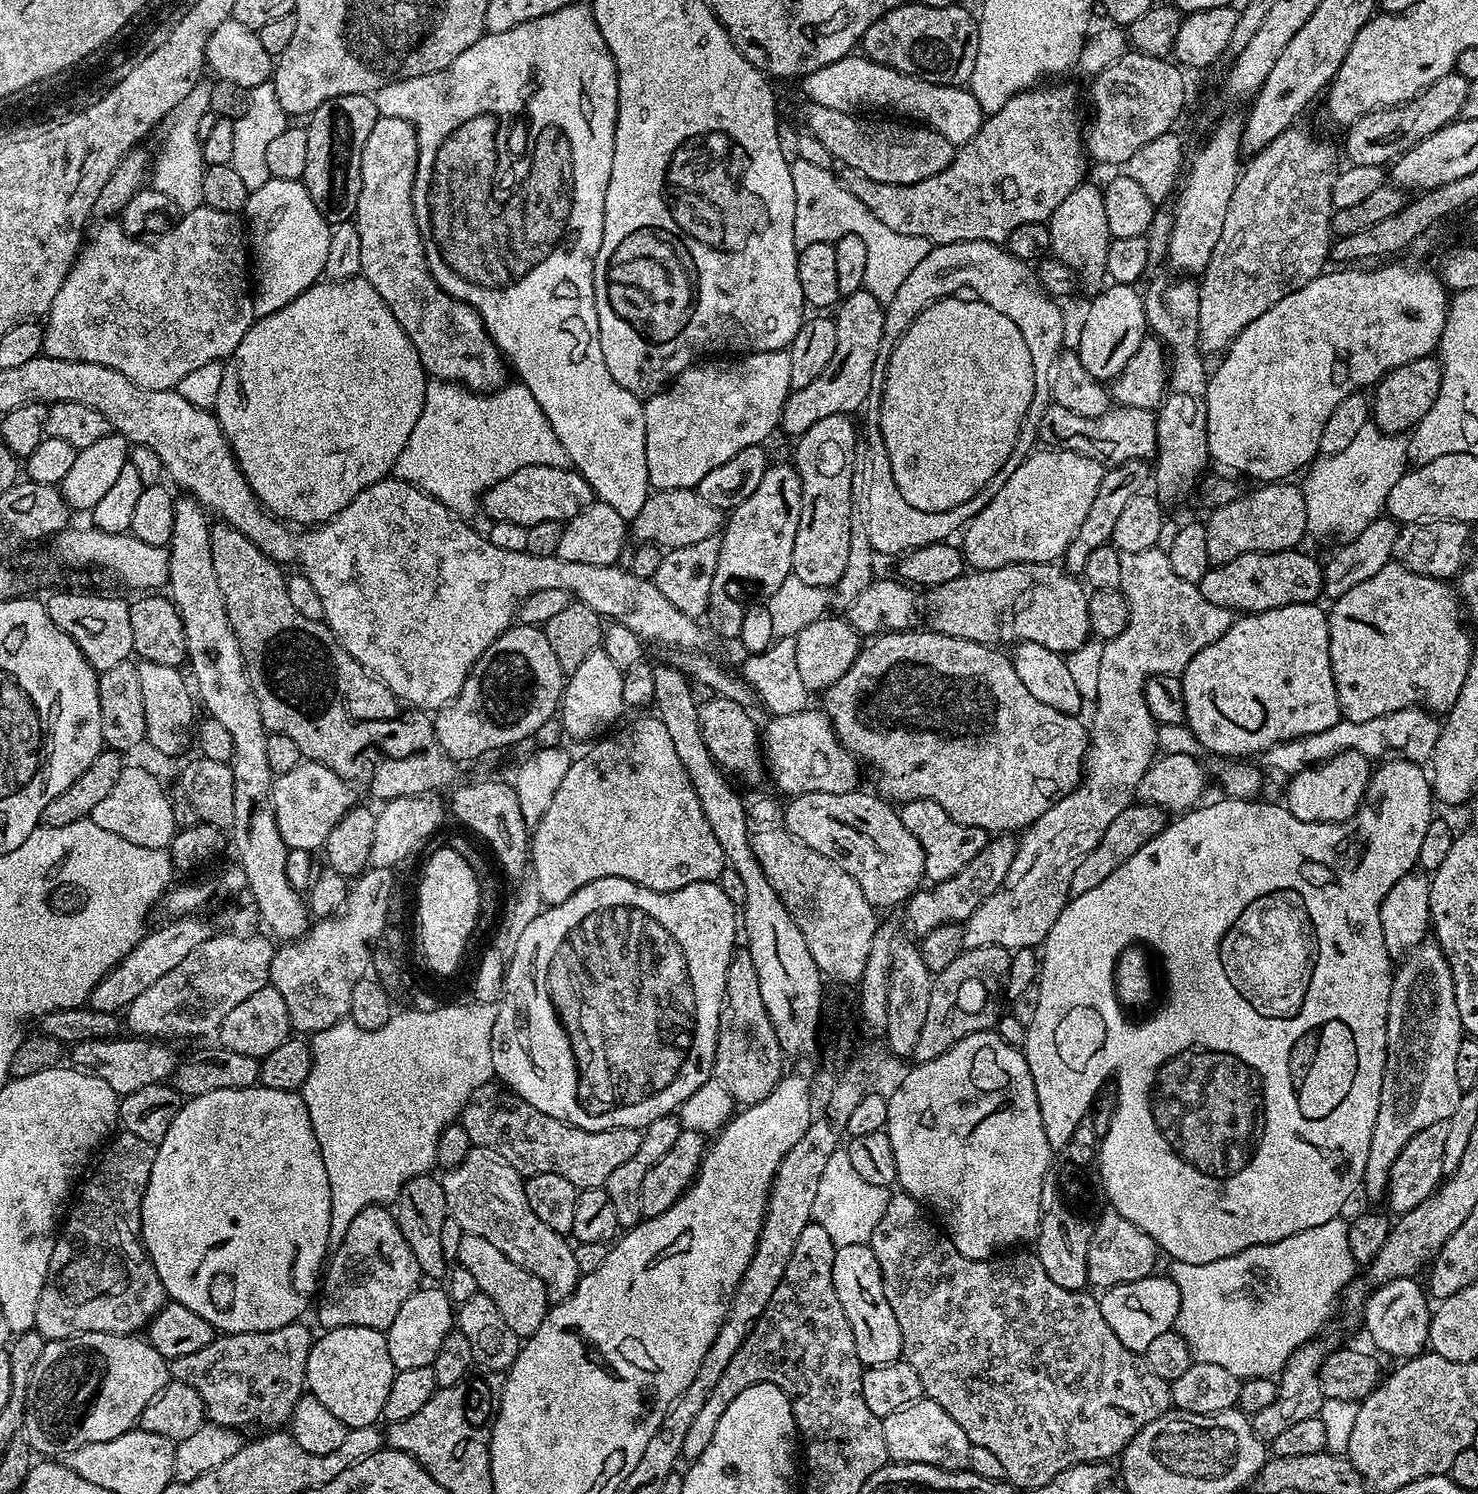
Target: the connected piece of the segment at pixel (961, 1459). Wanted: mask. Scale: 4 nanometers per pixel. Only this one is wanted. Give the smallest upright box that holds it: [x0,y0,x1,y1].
[883,1400,972,1470]

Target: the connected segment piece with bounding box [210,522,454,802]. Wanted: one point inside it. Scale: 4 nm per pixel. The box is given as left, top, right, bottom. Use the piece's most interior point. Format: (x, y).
(325, 702)

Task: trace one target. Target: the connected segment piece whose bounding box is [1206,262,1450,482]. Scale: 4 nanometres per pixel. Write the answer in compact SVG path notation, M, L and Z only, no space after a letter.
M1384 262L1381 268L1376 268L1373 272L1363 272L1360 266L1344 266L1339 270L1340 272L1331 272L1331 270L1325 271L1318 278L1311 280L1306 286L1302 286L1302 290L1294 290L1294 294L1290 294L1286 298L1282 298L1282 302L1278 302L1274 306L1270 306L1270 310L1266 310L1266 314L1262 314L1262 318L1254 318L1254 322L1250 322L1250 326L1246 326L1240 333L1236 335L1235 340L1228 345L1226 351L1223 353L1220 365L1217 366L1216 372L1214 371L1208 377L1208 393L1206 394L1206 426L1208 427L1208 455L1213 461L1216 460L1220 464L1225 464L1228 468L1233 468L1236 472L1249 472L1250 475L1256 479L1256 482L1280 482L1285 479L1284 476L1287 472L1292 472L1296 468L1296 464L1304 464L1308 466L1313 463L1314 457L1320 448L1320 439L1322 438L1322 426L1326 426L1326 418L1330 418L1330 414L1334 414L1334 406L1338 406L1338 402L1342 402L1342 398L1346 398L1350 393L1356 390L1368 390L1373 386L1380 383L1380 380L1386 375L1387 372L1391 372L1392 369L1398 366L1406 366L1410 362L1414 362L1418 358L1423 356L1431 356L1437 351L1440 343L1440 334L1444 327L1444 319L1448 316L1448 301L1450 299L1449 289L1444 287L1443 280L1435 271L1432 272L1428 268L1419 268L1416 264L1390 264L1394 262Z

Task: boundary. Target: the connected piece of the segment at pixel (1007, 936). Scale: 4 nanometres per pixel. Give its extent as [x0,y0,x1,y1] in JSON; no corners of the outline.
[963,546,1234,950]

